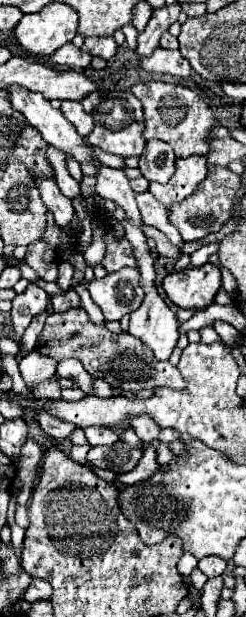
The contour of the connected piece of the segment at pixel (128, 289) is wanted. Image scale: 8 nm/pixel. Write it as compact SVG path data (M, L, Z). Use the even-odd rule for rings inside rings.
M119 269L103 279L93 279L87 289L107 321L119 321L123 315L135 311L145 295L135 269Z

